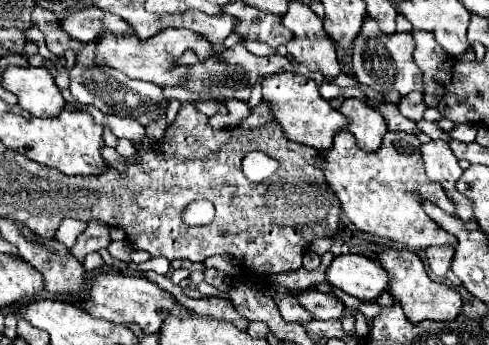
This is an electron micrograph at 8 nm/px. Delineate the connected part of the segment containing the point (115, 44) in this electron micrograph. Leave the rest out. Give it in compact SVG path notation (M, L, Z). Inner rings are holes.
M163 29L149 39L139 39L135 35L115 35L115 33L107 31L95 41L95 61L99 61L101 65L119 69L121 73L125 73L131 79L149 81L159 87L167 87L167 85L179 87L179 85L183 85L185 75L183 73L169 73L169 67L187 49L195 51L199 57L207 57L207 55L215 53L205 37L201 37L199 33L193 33L189 29Z

